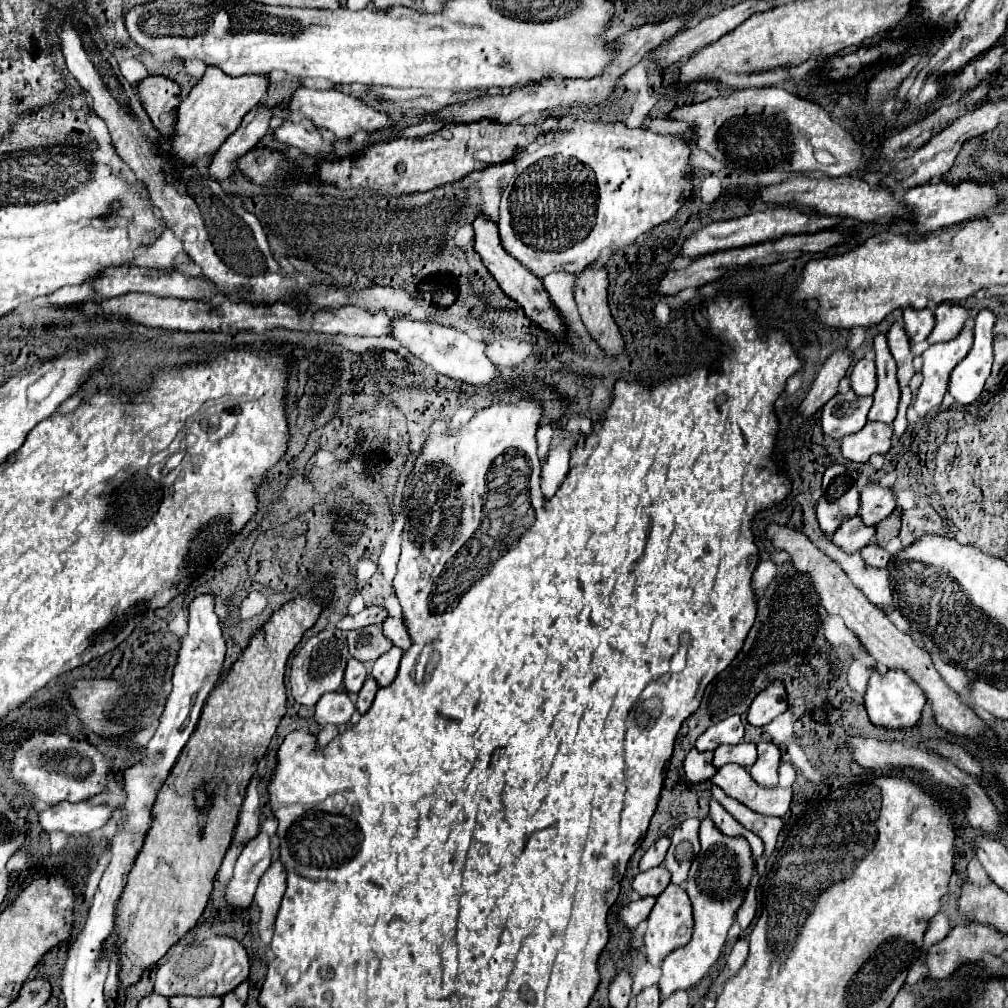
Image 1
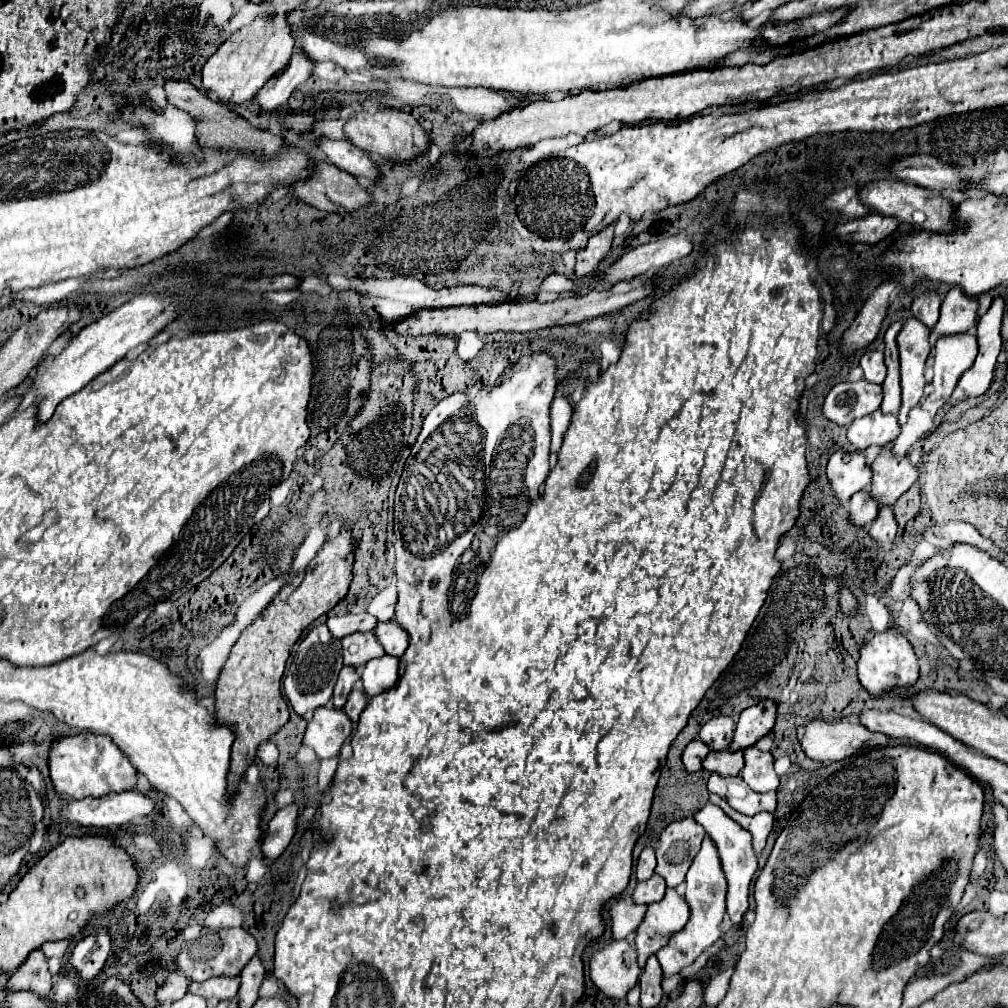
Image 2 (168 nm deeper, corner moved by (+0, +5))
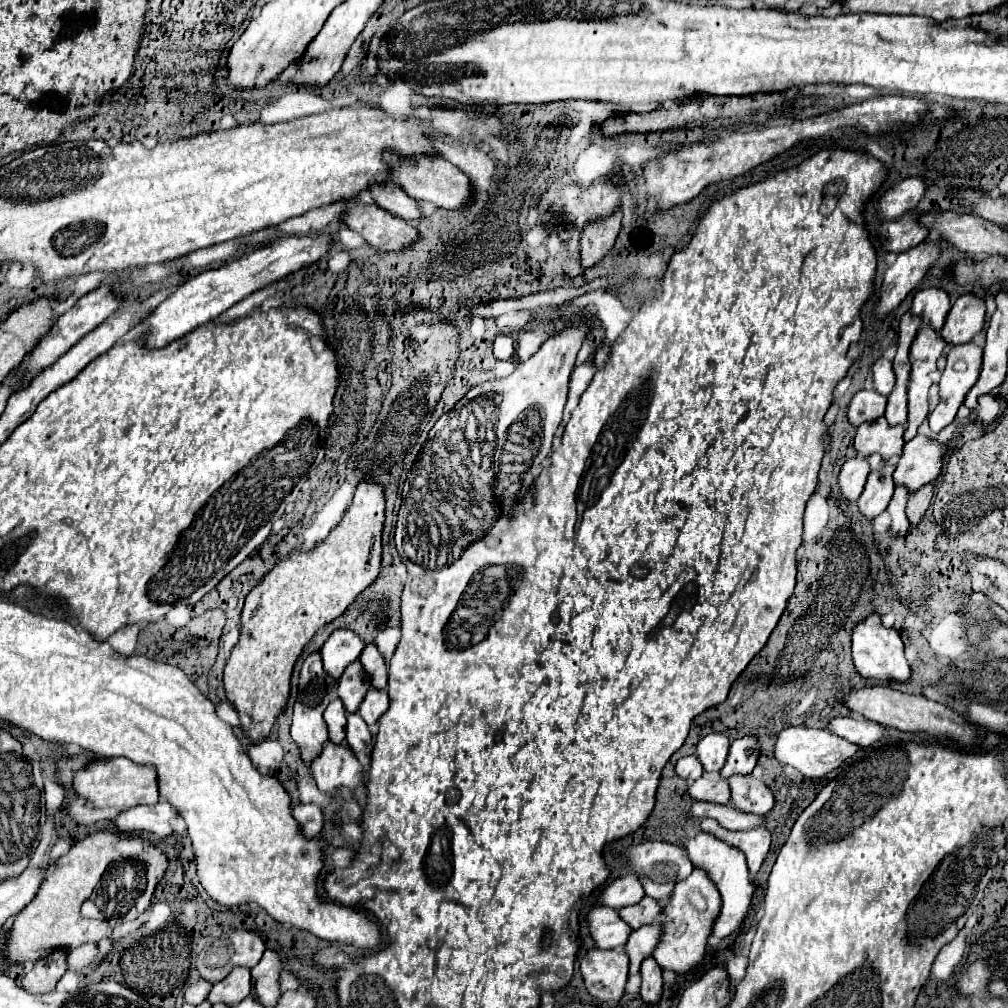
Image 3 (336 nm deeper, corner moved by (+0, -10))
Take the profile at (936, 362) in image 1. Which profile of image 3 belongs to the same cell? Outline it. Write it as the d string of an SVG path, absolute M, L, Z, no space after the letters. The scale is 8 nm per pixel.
M974 342L954 346L946 356L946 368L940 378L940 402L928 416L930 428L940 432L948 426L964 402L968 390L976 384L982 364L982 348Z

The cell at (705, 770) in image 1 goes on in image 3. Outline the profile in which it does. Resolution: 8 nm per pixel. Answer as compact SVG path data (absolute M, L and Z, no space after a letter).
M684 756L676 764L676 774L688 782L694 782L704 774L704 768L696 756Z

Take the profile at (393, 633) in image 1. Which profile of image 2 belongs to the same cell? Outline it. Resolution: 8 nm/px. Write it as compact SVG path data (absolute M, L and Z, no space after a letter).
M388 621L388 623L378 623L374 627L374 635L378 643L384 647L386 655L392 657L402 657L406 647L408 647L408 633L402 633L404 629L398 627L398 623Z

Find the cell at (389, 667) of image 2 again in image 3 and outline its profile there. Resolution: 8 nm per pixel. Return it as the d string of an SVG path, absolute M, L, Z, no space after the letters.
M370 688L358 708L360 716L364 718L364 722L368 726L374 726L378 716L382 716L382 712L386 712L388 708L388 694L386 690L378 690L378 688Z

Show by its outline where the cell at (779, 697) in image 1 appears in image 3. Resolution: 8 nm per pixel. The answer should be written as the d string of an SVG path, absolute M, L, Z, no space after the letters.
M742 736L732 742L728 760L720 772L722 778L730 778L732 774L750 774L760 758L758 738L756 736Z

